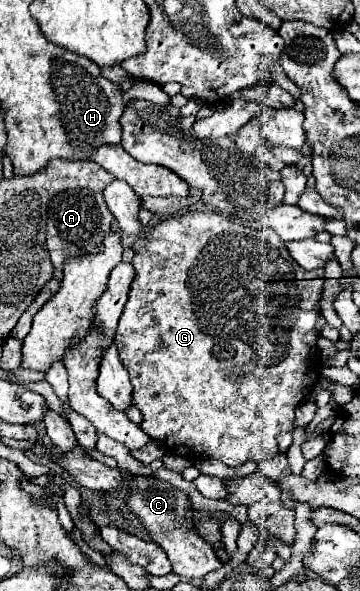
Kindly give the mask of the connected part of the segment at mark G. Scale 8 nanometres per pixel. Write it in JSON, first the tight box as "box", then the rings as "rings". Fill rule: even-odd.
{"box":[116,212,322,466],"rings":[[[188,212],[184,216],[172,216],[154,224],[140,236],[134,244],[134,260],[132,266],[136,270],[136,278],[130,286],[128,302],[124,306],[118,330],[116,344],[122,364],[130,372],[132,380],[132,402],[142,412],[142,428],[152,440],[164,444],[166,452],[180,454],[184,458],[216,458],[226,466],[240,466],[246,460],[264,462],[278,454],[276,436],[282,432],[294,430],[294,410],[296,406],[310,394],[314,382],[318,380],[318,352],[316,340],[318,332],[314,330],[316,320],[320,318],[320,310],[316,308],[322,296],[322,278],[316,280],[278,280],[278,272],[284,272],[284,242],[272,228],[252,228],[244,226],[238,220],[230,220],[216,212]]]}

